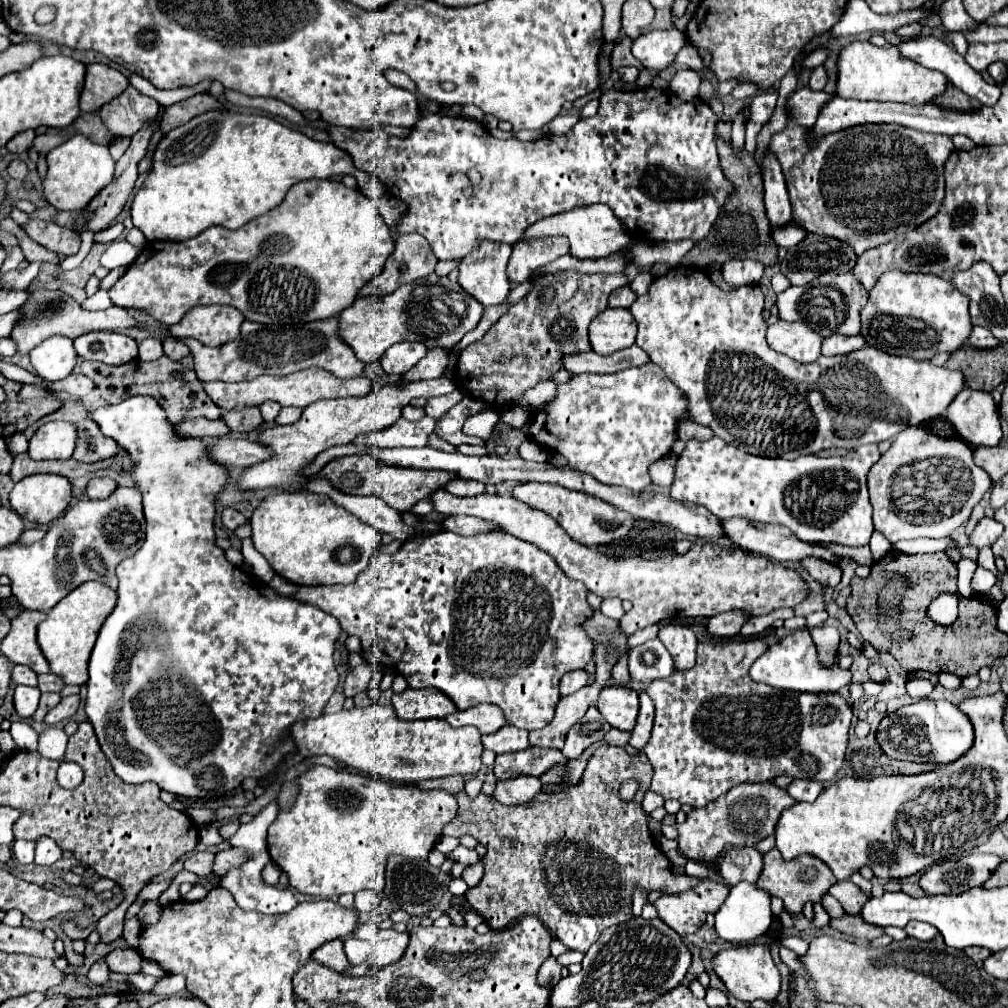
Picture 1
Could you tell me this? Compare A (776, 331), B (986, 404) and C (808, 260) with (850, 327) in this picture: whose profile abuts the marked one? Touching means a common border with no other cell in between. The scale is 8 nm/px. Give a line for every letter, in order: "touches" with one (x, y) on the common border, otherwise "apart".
A: touches (804, 323)
B: apart
C: touches (802, 285)

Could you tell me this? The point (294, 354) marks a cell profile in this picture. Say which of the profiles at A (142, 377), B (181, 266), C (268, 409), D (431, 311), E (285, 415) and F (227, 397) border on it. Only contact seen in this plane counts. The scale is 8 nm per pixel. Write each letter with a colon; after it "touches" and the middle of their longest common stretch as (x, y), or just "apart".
A: touches (197, 376)
B: touches (290, 323)
C: apart
D: touches (347, 343)
E: apart
F: touches (285, 375)

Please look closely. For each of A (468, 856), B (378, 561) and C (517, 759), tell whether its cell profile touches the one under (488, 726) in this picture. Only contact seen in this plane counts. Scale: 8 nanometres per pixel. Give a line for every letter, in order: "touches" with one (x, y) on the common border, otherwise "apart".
A: apart
B: touches (487, 703)
C: apart

